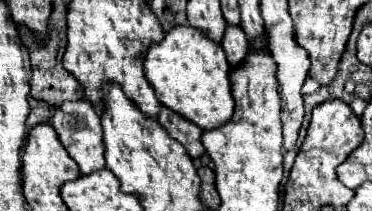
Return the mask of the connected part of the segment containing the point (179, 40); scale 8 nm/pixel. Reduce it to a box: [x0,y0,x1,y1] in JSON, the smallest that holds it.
[144,25,250,131]

